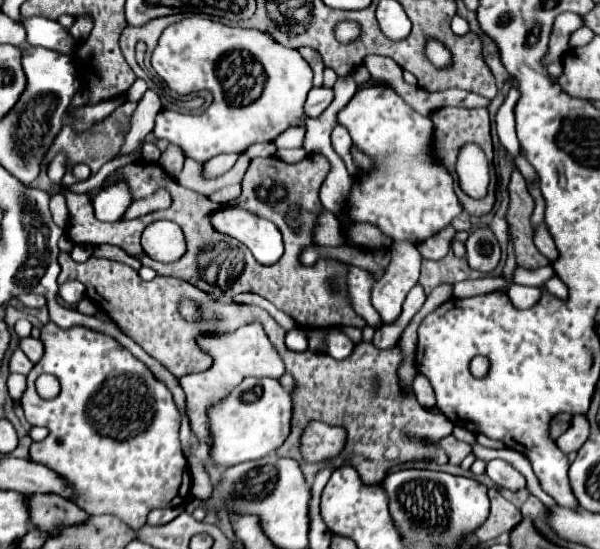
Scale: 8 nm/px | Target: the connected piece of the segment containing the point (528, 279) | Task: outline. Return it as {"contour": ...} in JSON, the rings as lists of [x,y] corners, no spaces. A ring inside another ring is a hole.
{"contour":[[[516,266],[510,282],[512,284],[524,284],[524,286],[538,286],[540,288],[552,276],[554,276],[552,266],[544,266],[544,268],[536,268],[536,270],[526,270],[526,268]]]}

